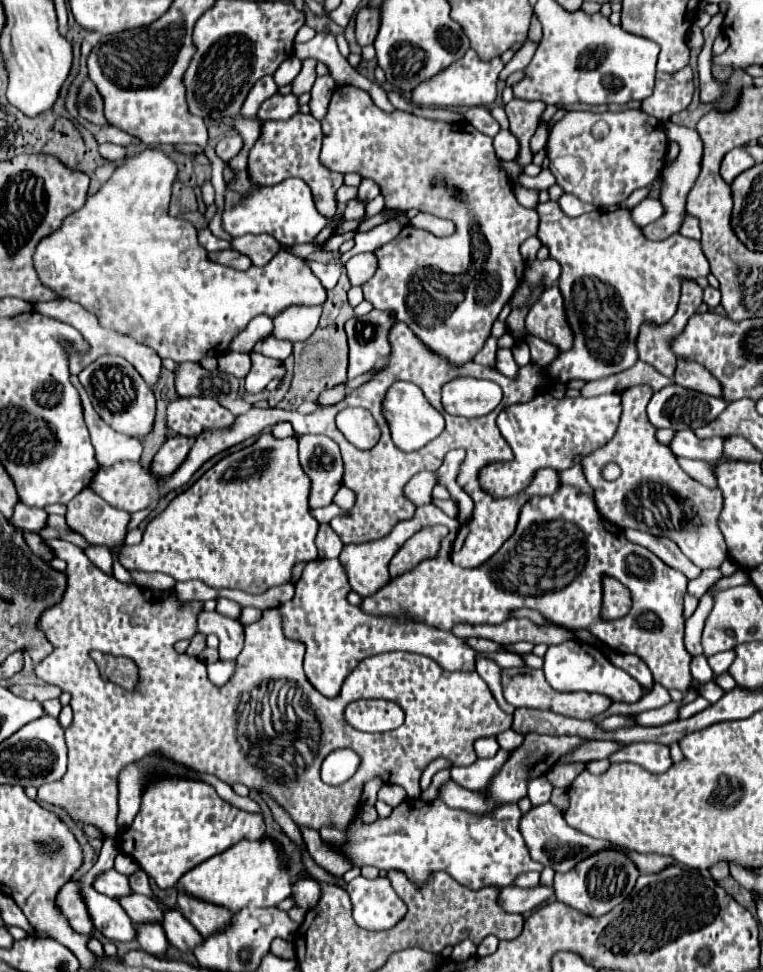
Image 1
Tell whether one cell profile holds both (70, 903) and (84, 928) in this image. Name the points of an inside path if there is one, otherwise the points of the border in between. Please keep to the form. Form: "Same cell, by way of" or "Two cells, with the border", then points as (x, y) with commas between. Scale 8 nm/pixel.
Same cell, by way of (82, 921)

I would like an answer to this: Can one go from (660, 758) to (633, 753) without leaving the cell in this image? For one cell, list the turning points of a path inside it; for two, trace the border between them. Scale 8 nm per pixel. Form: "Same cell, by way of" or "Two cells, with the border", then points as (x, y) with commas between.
Same cell, by way of (662, 760), (660, 767), (640, 759)

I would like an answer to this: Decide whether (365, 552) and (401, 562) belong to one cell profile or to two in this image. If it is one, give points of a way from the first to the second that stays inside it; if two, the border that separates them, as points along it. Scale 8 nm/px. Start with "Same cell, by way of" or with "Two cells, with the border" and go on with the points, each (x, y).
Two cells, with the border (391, 578), (389, 574), (390, 561), (410, 537), (413, 537), (424, 527), (437, 526), (437, 524), (448, 526), (449, 532)

